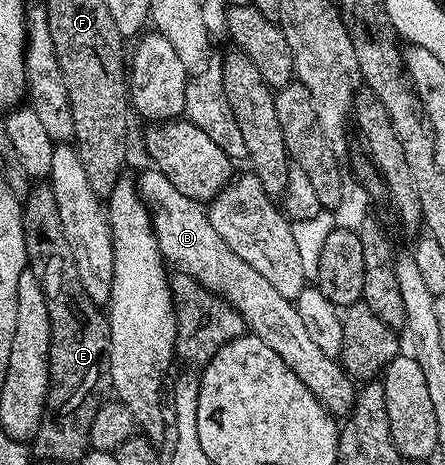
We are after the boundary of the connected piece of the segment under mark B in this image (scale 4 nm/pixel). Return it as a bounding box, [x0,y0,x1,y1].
[136,167,356,415]

